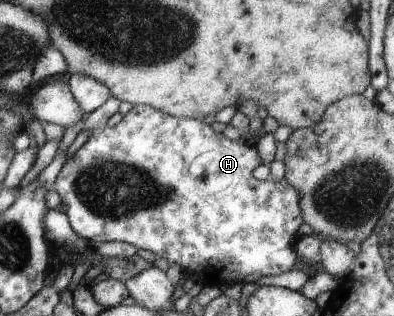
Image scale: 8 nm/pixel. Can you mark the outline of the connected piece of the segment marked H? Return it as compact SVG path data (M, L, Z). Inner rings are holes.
M134 105L133 108L127 113L122 116L122 120L118 122L118 124L114 124L113 126L106 126L103 130L100 130L97 132L94 132L78 150L76 150L72 157L64 162L62 164L62 168L60 168L58 175L56 176L52 190L56 192L56 195L60 198L62 204L66 207L66 211L64 214L66 214L66 217L68 218L68 223L70 223L70 227L72 228L72 231L76 233L76 236L82 237L83 239L86 239L88 241L91 241L93 244L100 244L100 243L106 243L108 241L119 241L122 243L130 244L130 246L134 246L136 249L142 249L147 250L148 252L152 252L156 257L164 258L168 262L168 264L174 263L180 266L182 273L185 273L188 275L188 278L191 278L196 284L199 284L201 286L208 286L208 287L218 287L224 285L224 284L230 284L236 283L236 280L240 280L239 282L244 284L245 282L248 282L249 277L258 275L262 276L274 276L274 275L280 275L287 271L294 271L294 270L301 270L307 273L309 275L313 271L317 269L317 263L311 266L311 264L304 264L298 256L296 256L296 252L294 252L294 244L296 244L297 240L300 238L300 234L298 234L299 227L302 223L302 214L300 213L300 196L288 182L285 182L285 179L282 178L282 180L272 180L268 182L266 179L264 181L258 181L255 180L252 176L252 171L254 168L256 168L258 165L262 164L262 160L260 160L260 156L258 156L258 152L256 151L255 144L248 144L248 142L245 142L241 139L238 140L228 140L228 138L225 138L222 133L214 132L210 125L208 124L202 124L200 120L197 119L188 119L188 118L176 118L176 117L170 117L168 114L164 114L160 112L160 110L152 109L152 106L147 105Z

